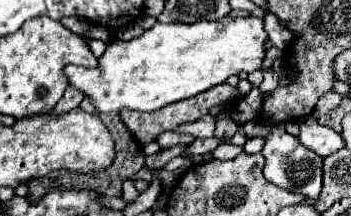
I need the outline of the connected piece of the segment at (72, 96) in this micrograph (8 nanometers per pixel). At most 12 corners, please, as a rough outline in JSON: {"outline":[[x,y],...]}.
{"outline":[[68,87],[54,113],[78,107],[84,97],[82,91]]}

